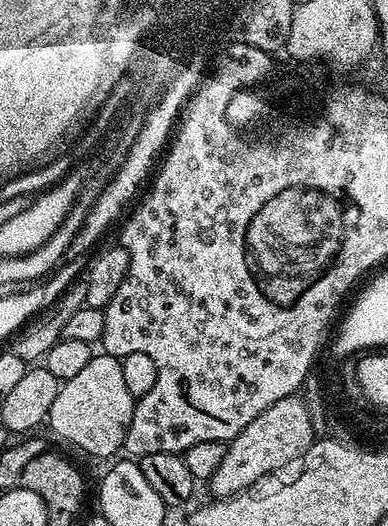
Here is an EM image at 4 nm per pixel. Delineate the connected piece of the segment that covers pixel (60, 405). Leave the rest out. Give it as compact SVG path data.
M95 355L79 375L63 382L55 403L51 403L47 425L53 428L55 436L70 441L75 448L93 457L112 458L112 453L124 446L134 404L135 399L123 380L120 360L113 355Z

